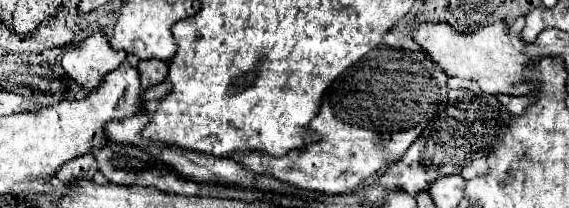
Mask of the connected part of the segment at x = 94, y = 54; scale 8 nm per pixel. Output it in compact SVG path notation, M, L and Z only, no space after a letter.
M97 30L77 48L67 50L61 64L79 86L97 88L103 80L103 74L115 70L125 56L125 52L117 52L109 46L109 38L103 30Z

